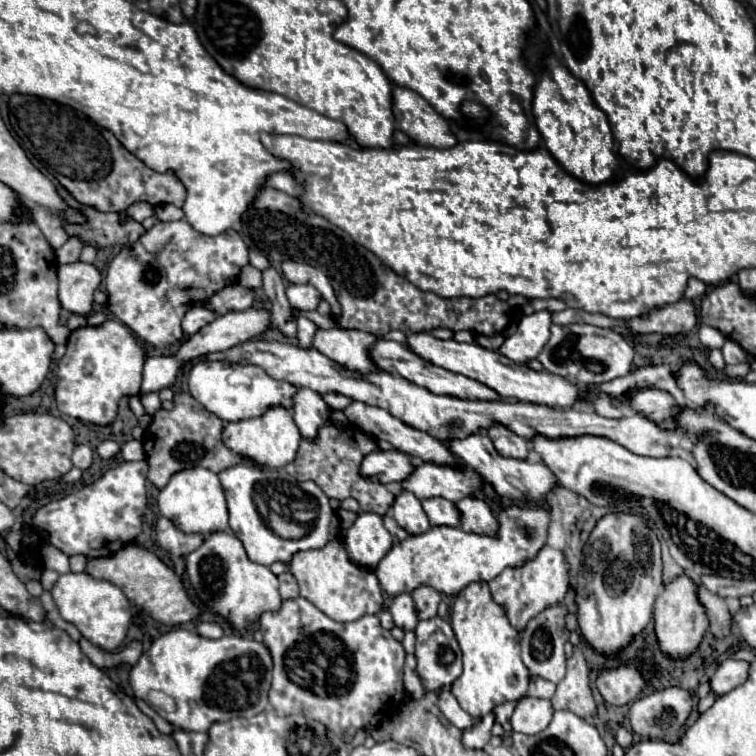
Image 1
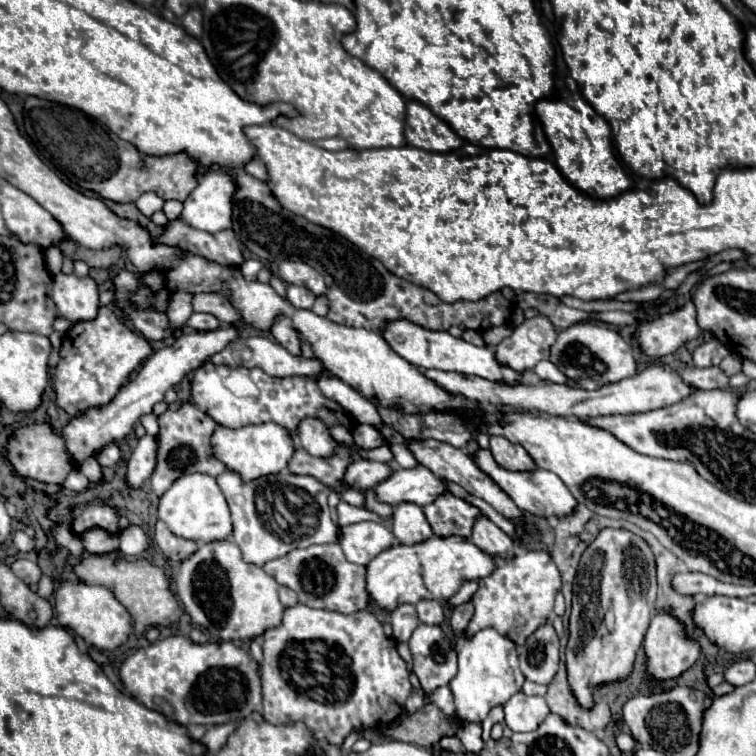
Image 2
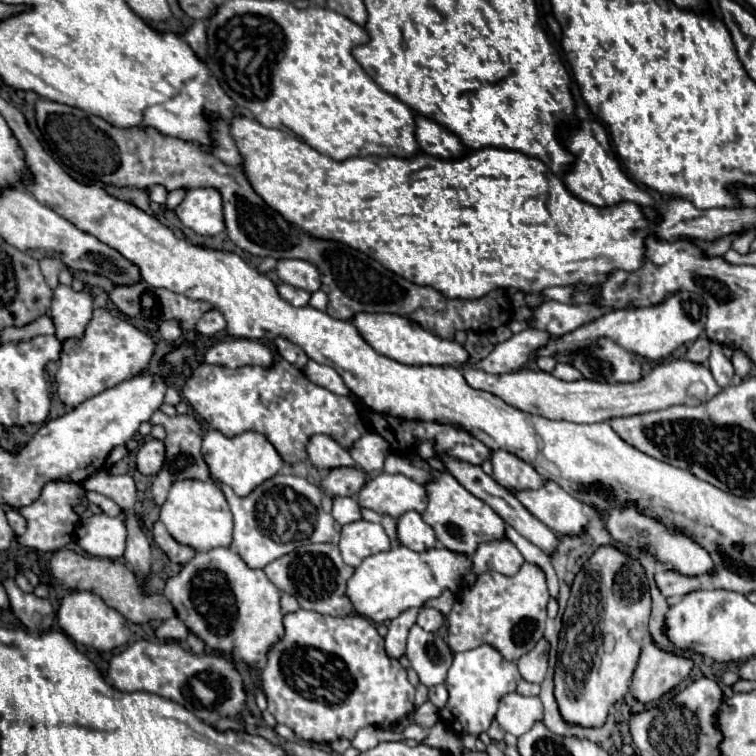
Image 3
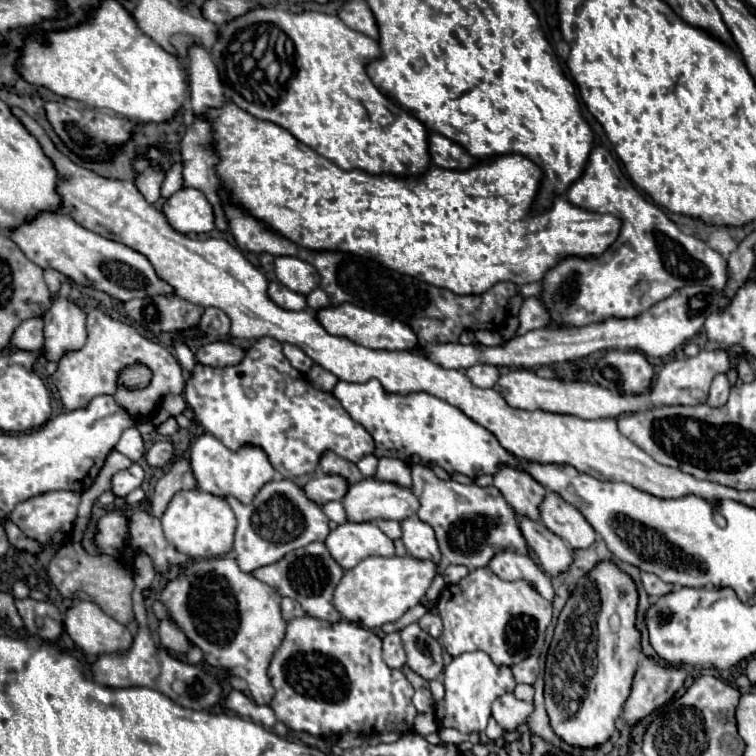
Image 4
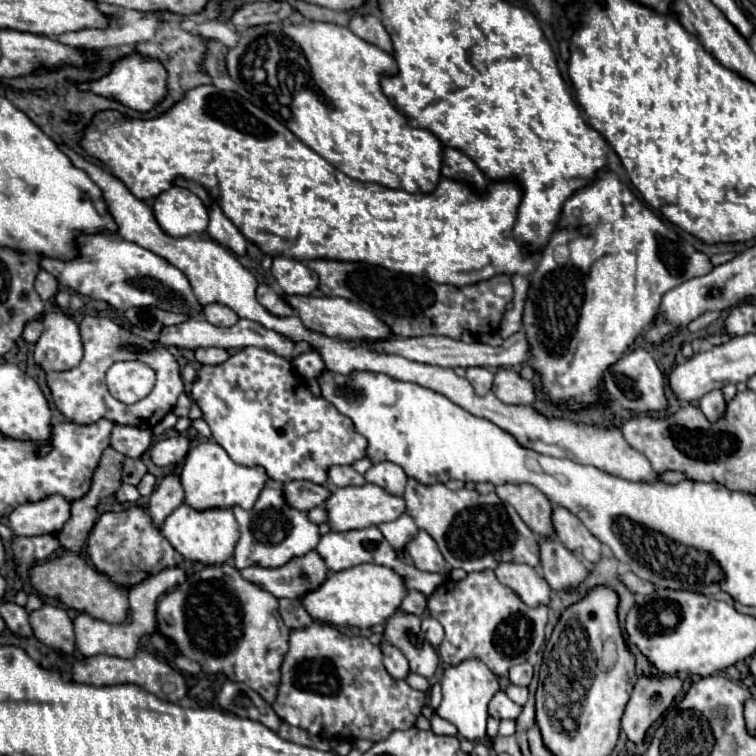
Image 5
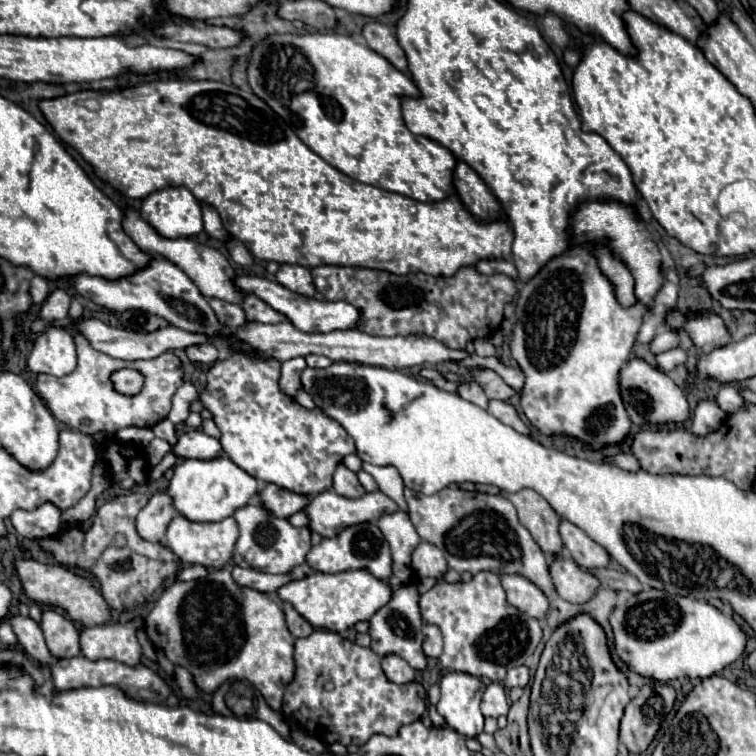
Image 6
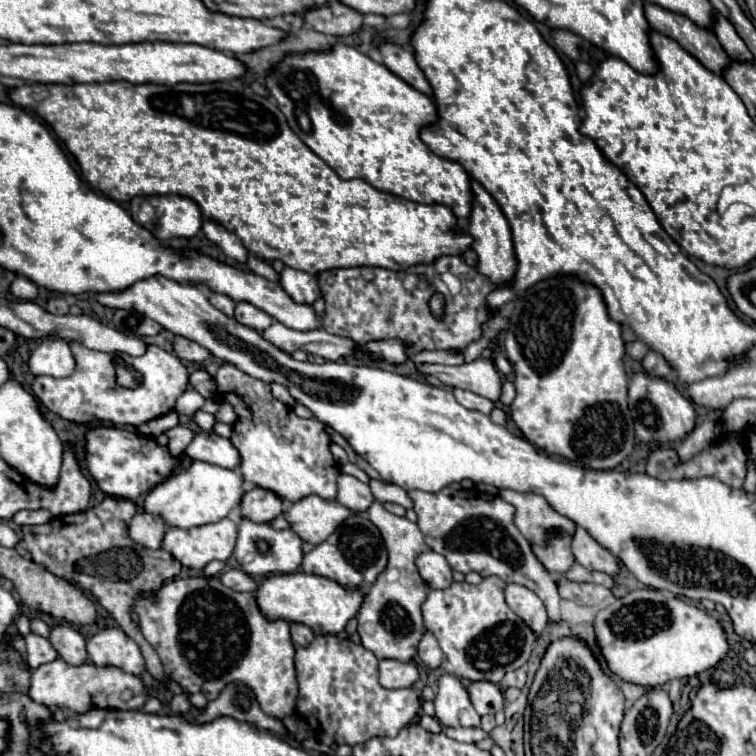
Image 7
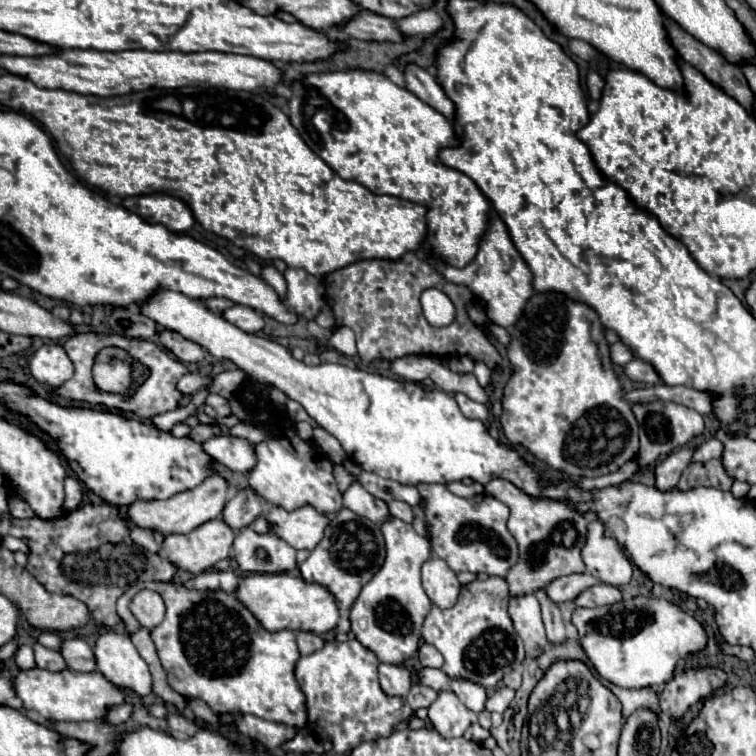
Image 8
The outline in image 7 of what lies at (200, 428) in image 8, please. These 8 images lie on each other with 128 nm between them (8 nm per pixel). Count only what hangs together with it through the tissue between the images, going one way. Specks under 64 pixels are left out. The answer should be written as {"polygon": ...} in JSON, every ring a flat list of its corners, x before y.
{"polygon":[[174,426,174,428,170,428,170,430,166,430,164,432,166,436,168,436,168,450,170,450,170,454,174,456,174,458,178,458,182,452,184,452,184,448,188,446,188,442,190,442,190,438,194,438,194,432,190,430,190,428,184,428,184,426]]}

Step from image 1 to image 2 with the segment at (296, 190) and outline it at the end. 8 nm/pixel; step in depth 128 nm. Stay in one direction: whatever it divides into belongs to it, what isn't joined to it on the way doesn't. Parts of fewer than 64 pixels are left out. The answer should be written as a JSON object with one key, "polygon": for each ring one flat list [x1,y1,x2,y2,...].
{"polygon":[[254,158,252,162,248,162,246,164,246,172,248,174,252,174,254,178,258,178,258,180,268,180,268,170,266,170,266,164,260,160,260,158]]}

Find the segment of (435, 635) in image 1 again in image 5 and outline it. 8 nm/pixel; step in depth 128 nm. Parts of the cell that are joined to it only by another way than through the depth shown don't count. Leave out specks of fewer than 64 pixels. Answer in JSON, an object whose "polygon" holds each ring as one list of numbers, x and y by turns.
{"polygon":[[398,612,386,622,384,640,402,650,410,662,410,672,432,678,438,668,438,654,420,630,420,618]]}

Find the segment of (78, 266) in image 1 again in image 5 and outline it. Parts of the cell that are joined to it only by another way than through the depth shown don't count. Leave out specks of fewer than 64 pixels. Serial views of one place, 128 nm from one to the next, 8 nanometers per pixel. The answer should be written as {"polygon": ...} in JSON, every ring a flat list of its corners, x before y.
{"polygon":[[62,310,50,312,42,318,44,332,34,346,34,360,46,372,50,370,70,370,84,354,80,328]]}

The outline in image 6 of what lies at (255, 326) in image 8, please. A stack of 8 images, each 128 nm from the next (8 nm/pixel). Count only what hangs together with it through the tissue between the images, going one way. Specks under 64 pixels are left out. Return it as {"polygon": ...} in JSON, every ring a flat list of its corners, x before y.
{"polygon":[[248,294,242,302,242,308,246,310,246,318,248,320,256,320,262,324,276,324,276,322,284,322,286,316,276,312,272,306,268,306,264,300,260,300,254,294]]}

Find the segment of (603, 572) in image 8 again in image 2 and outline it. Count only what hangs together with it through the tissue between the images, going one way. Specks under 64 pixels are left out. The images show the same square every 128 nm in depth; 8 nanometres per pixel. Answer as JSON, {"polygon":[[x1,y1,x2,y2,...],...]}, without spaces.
{"polygon":[[484,448,476,450,474,462,476,462,478,468,480,468,482,472,486,472,486,474,514,500,514,504,516,504,520,510,524,510,524,512,530,512,530,514,536,514,536,516,544,516,544,518,548,518,548,516,552,516,552,514,556,514,556,516,566,516,566,514,570,514,570,512,574,510,574,506,578,504,576,498,570,494,570,490,566,490,564,482,562,482,556,474,552,474,552,472,548,472,548,470,542,470,542,468,536,468,536,470,532,470,532,472,506,470,506,468,502,468,500,464,496,464,492,452,490,452,490,450,484,450]]}

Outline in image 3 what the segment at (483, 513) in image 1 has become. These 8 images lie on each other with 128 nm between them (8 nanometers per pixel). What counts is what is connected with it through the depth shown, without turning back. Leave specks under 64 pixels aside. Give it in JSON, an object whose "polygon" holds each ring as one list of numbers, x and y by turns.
{"polygon":[[492,540,492,542,482,542,474,552,472,572,478,574,484,570,496,570,510,576,518,572,522,562,524,562,522,554,510,540]]}

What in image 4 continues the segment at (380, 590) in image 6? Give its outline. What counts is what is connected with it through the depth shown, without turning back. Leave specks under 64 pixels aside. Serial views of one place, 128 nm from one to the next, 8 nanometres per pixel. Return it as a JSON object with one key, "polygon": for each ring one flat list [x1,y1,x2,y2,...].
{"polygon":[[410,554,390,558,368,556,358,566,344,572,344,578,334,592,334,606,348,622,380,628,386,622,396,622,408,608,420,604,438,574,436,562,420,560]]}

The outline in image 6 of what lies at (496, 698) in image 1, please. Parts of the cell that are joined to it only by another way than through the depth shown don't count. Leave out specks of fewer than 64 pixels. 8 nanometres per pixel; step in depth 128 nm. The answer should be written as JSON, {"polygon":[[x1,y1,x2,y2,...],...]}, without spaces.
{"polygon":[[448,672,440,680,442,696,436,708,458,734,476,738,484,730,484,716,480,712,484,690,486,684,478,676]]}

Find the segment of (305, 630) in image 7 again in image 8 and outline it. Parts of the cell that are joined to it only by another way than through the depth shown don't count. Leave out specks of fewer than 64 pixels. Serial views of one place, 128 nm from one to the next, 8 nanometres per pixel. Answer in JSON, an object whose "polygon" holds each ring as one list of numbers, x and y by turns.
{"polygon":[[296,632,296,644,298,644,298,650,302,656,306,654,312,654,314,650,320,650,324,646,324,638,314,634,314,632]]}

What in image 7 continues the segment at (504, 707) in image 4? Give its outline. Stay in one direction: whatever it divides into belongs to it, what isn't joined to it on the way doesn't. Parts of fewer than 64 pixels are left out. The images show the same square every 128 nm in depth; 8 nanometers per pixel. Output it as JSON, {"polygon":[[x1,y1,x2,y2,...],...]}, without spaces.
{"polygon":[[470,682,468,684,470,698,474,702,474,708,480,716,484,714,496,714,504,710,504,694,498,684,494,682]]}

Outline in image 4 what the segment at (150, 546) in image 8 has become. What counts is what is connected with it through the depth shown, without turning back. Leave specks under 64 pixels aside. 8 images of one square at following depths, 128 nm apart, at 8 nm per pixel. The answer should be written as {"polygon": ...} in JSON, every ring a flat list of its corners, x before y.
{"polygon":[[176,460,168,466,164,476,154,486,154,498,152,498,152,514,160,518,172,498,178,490,192,490,196,488,196,478,192,474,192,466,188,460]]}

